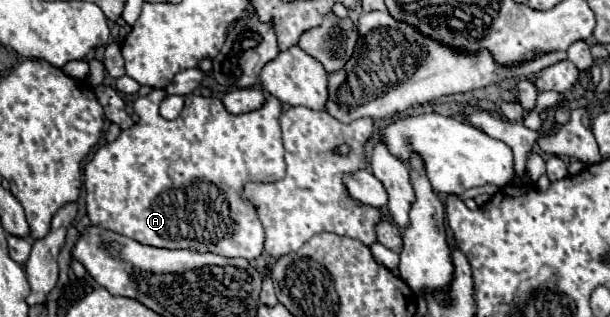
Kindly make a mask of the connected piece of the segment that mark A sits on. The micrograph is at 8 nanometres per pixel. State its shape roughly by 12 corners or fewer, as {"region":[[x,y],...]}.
{"region":[[159,97],[85,167],[91,223],[257,261],[283,107]]}

